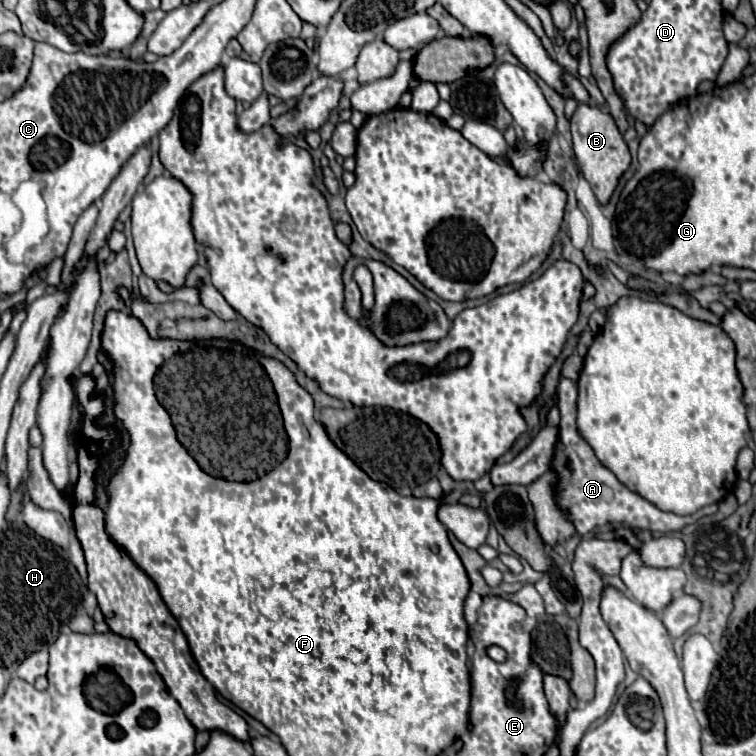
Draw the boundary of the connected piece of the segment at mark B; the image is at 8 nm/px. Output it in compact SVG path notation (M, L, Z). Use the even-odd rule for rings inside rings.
M579 104L571 118L571 134L573 134L573 154L577 160L577 168L581 170L583 178L591 184L591 190L595 192L599 204L607 204L613 190L617 188L621 174L629 168L631 162L629 148L623 142L623 136L619 134L615 120L611 118L611 114L601 112L597 106Z

